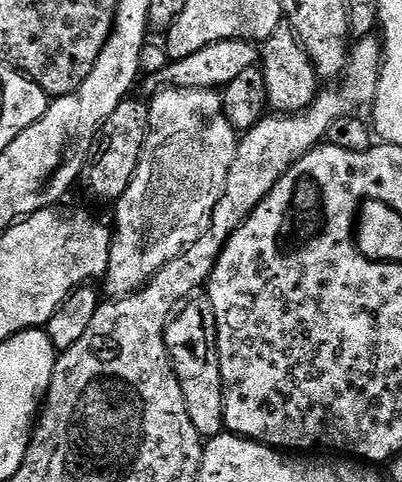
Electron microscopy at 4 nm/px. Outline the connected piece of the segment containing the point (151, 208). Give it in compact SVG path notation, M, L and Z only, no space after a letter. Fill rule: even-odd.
M172 87L162 88L160 92L154 101L148 102L150 131L145 137L141 162L127 191L115 205L117 229L115 225L112 230L113 246L103 278L105 289L109 292L106 294L113 299L130 297L132 293L144 289L163 266L171 263L171 259L179 256L186 245L195 243L195 239L207 231L215 203L219 203L225 190L231 159L235 159L239 133L225 118L220 92Z

